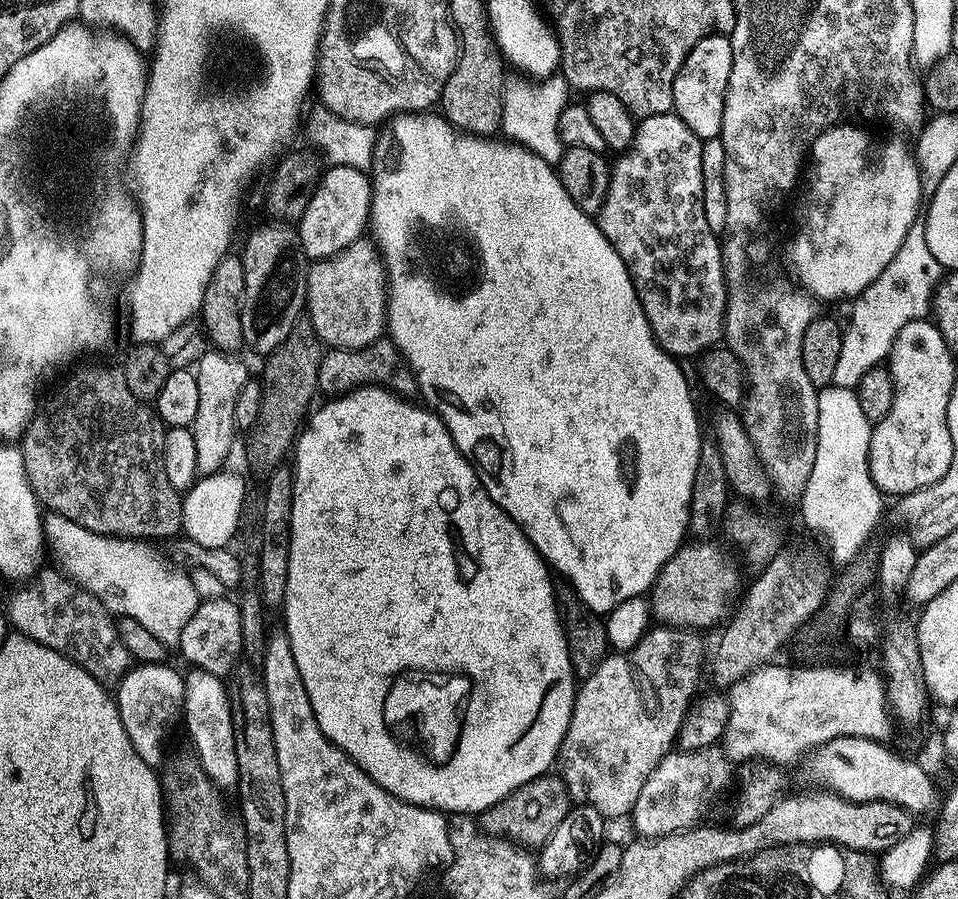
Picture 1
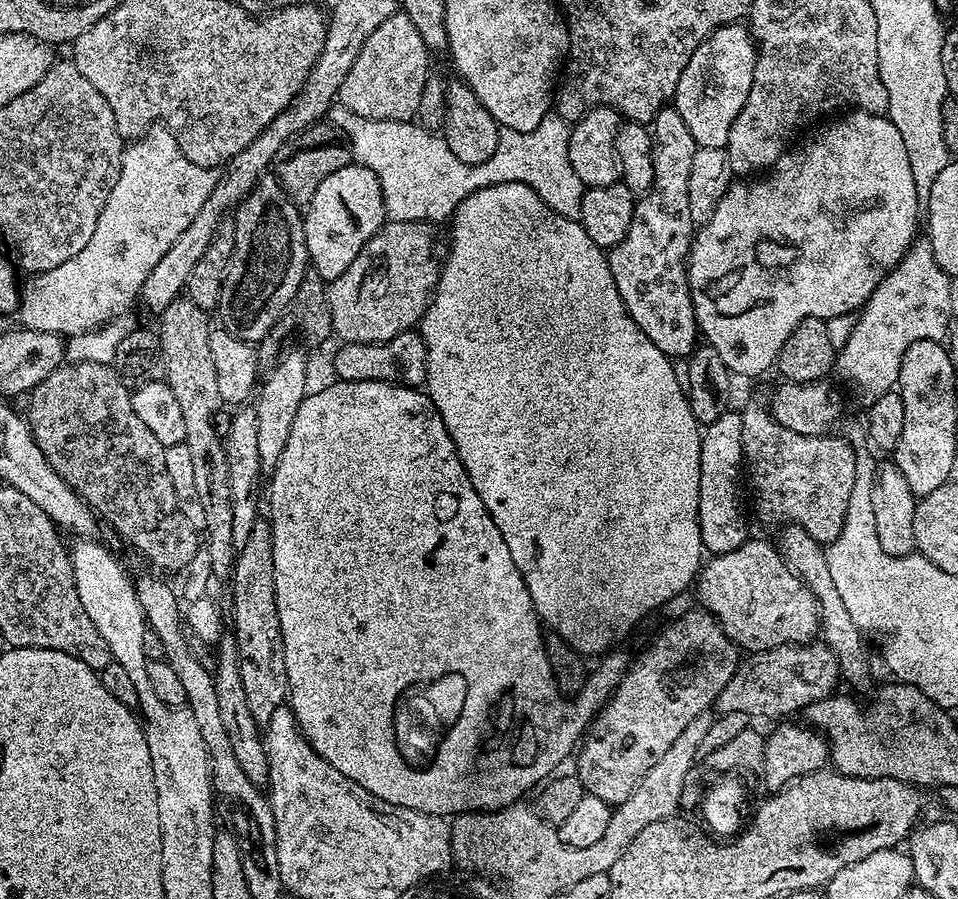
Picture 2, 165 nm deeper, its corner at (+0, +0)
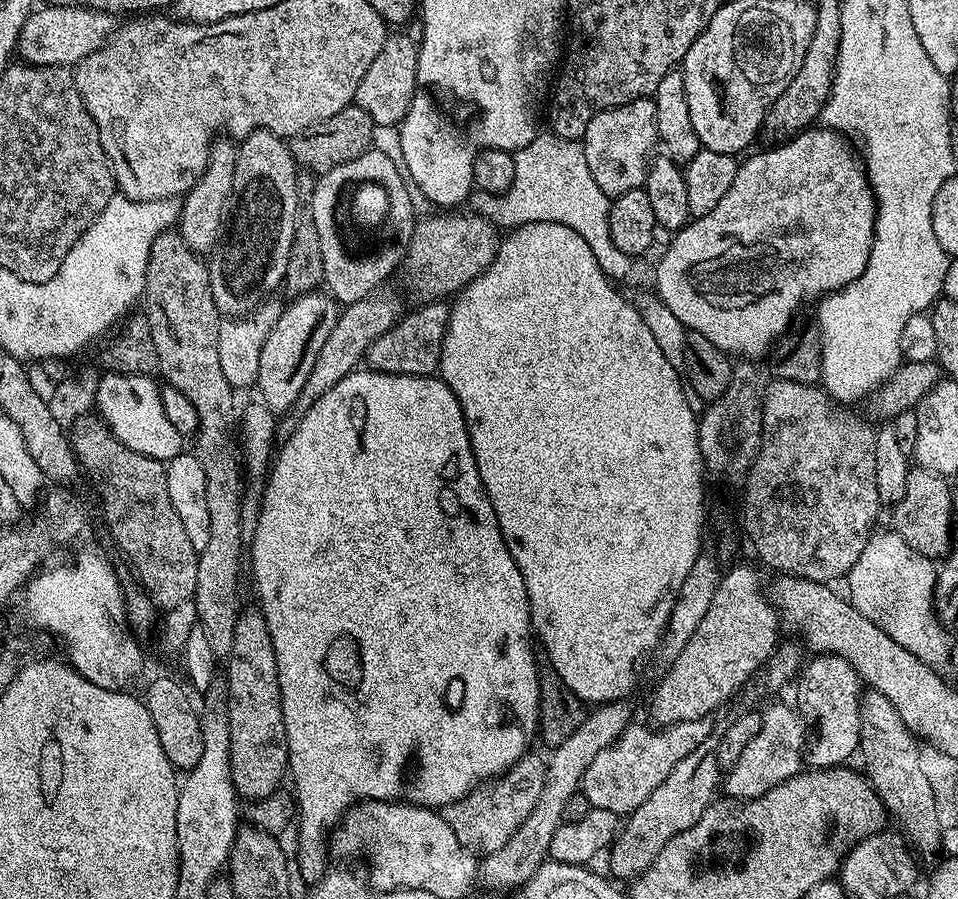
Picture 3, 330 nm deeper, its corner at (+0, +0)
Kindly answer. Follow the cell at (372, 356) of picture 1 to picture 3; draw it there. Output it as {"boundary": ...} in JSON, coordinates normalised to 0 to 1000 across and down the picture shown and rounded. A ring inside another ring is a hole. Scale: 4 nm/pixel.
{"boundary":[[[459,331],[443,337],[447,338],[432,344],[427,352],[419,350],[402,370],[390,376],[382,395],[382,405],[387,413],[421,418],[449,418],[458,410],[470,343]]]}

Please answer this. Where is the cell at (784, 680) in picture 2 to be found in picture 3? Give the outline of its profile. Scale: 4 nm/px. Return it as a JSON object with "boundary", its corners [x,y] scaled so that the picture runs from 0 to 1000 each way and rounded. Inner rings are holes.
{"boundary":[[[736,799],[676,810],[671,810],[667,803],[661,804],[641,826],[620,839],[620,848],[616,848],[608,869],[608,880],[615,895],[637,901],[645,910],[670,897],[670,892],[674,892],[674,888],[695,870],[695,861],[699,861],[699,857],[704,857],[720,834],[733,830],[733,825],[744,818],[743,803]]]}

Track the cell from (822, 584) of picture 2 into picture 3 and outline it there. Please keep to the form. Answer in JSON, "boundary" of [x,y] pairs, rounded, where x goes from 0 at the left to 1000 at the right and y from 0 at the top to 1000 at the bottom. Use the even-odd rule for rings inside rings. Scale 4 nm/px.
{"boundary":[[[906,768],[898,775],[899,792],[899,819],[897,835],[902,839],[902,848],[906,852],[904,858],[905,867],[908,869],[913,882],[919,888],[919,893],[923,895],[928,904],[935,907],[935,912],[939,915],[938,924],[946,931],[947,938],[953,944],[955,942],[965,952],[973,952],[976,948],[982,947],[981,928],[983,915],[981,908],[977,904],[977,881],[973,878],[973,872],[969,869],[969,863],[965,860],[965,850],[960,846],[960,832],[957,820],[952,811],[946,808],[946,803],[937,794],[937,790],[919,770]]]}

